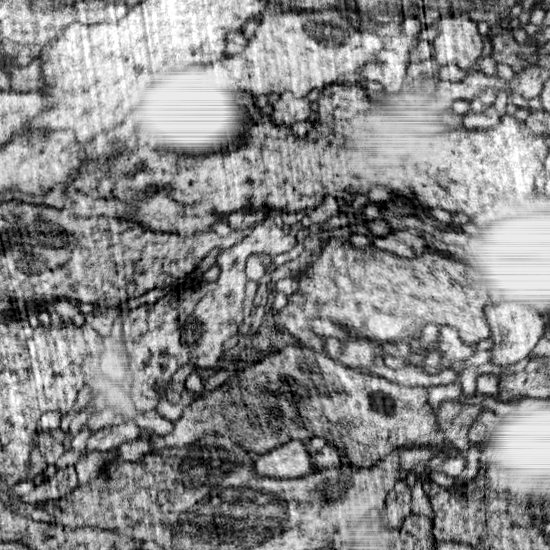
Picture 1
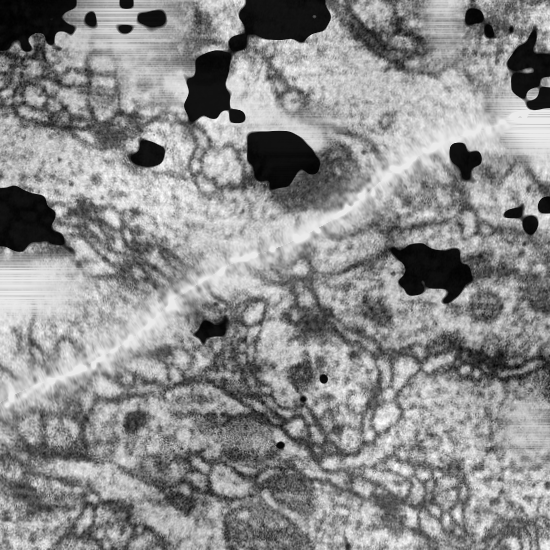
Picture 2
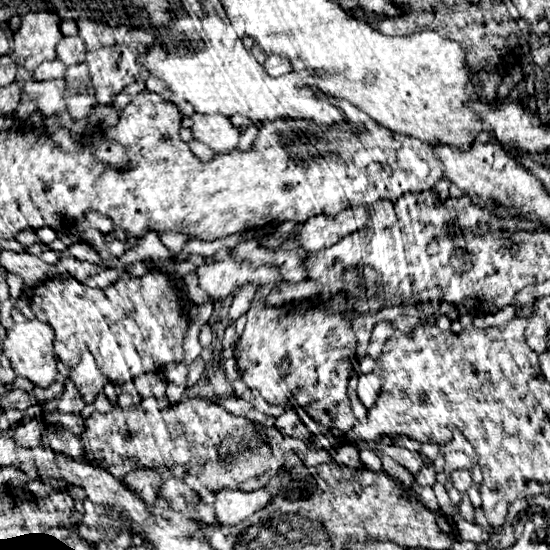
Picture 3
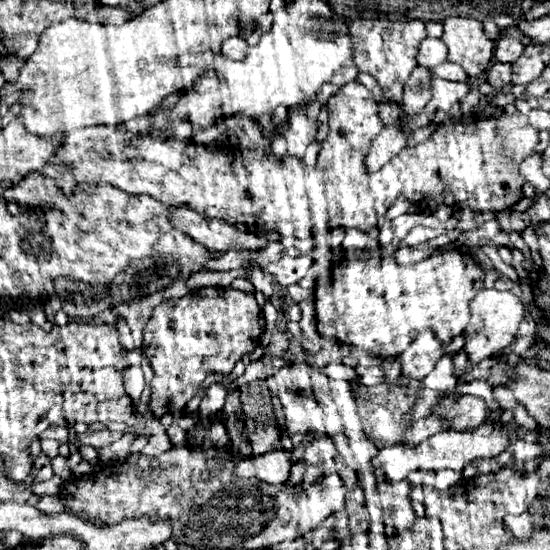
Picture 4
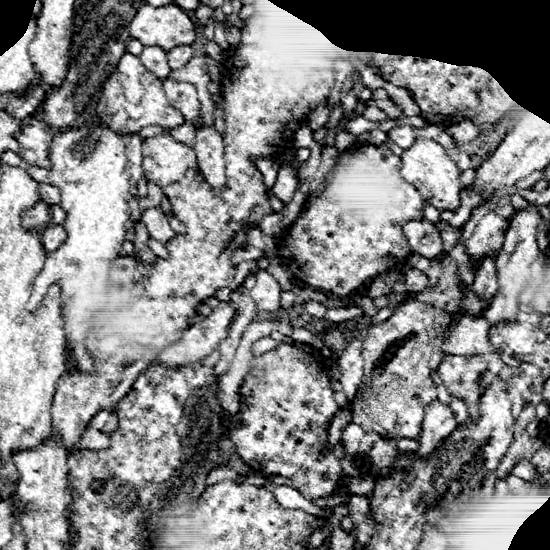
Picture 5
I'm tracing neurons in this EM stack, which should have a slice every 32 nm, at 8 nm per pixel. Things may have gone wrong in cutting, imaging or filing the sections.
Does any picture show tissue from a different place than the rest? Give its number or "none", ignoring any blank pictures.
none

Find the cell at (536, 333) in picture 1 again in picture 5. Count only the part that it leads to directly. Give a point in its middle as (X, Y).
(425, 165)

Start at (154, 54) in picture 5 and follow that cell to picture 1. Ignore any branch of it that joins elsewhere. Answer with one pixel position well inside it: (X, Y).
(423, 51)

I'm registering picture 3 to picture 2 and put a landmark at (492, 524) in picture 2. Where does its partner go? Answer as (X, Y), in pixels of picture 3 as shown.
(511, 504)

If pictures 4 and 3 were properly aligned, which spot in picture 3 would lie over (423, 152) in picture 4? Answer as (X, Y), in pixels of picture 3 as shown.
(65, 162)

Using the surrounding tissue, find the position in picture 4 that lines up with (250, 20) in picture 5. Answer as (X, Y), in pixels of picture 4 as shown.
(515, 114)

